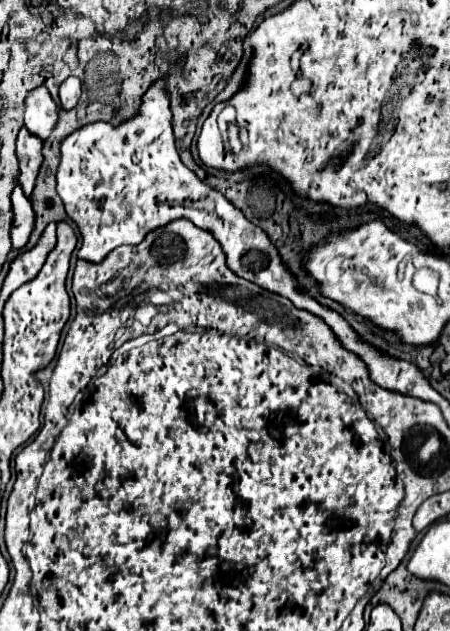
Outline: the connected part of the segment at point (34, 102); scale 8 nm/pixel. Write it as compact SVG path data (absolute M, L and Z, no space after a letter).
M38 87L28 95L24 121L26 121L26 129L32 135L36 135L42 141L50 139L58 123L58 105L52 101L46 87Z

